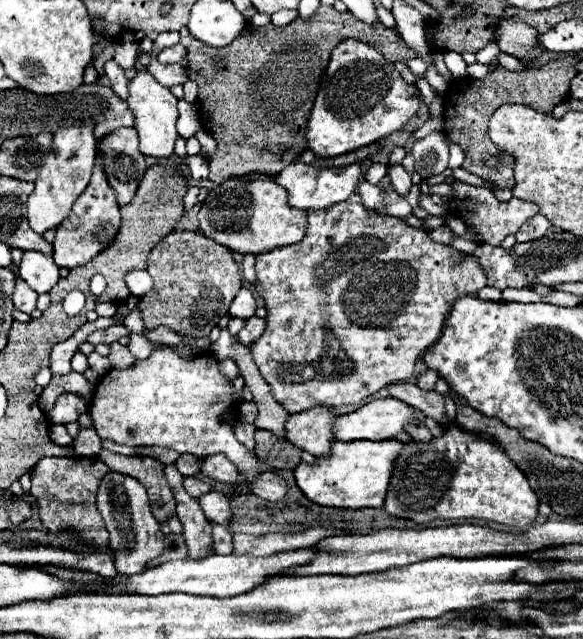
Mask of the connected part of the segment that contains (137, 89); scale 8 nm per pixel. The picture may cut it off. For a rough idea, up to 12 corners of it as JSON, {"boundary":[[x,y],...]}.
{"boundary":[[149,70],[129,82],[139,150],[169,158],[177,98]]}

